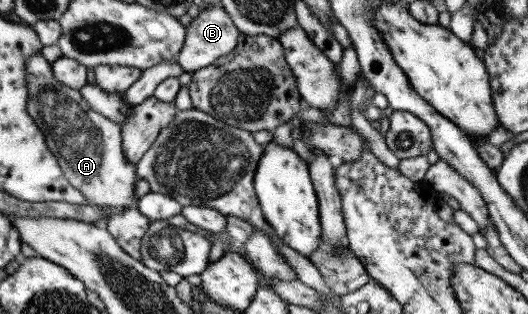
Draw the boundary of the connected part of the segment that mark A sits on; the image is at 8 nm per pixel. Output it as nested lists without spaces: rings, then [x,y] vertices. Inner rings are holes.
[[[40,51],[25,61],[24,69],[29,95],[27,114],[45,134],[47,147],[55,154],[69,184],[81,191],[91,205],[101,209],[110,206],[110,214],[134,207],[139,201],[133,196],[139,180],[137,163],[125,159],[121,126],[91,109],[79,90],[59,83]]]

